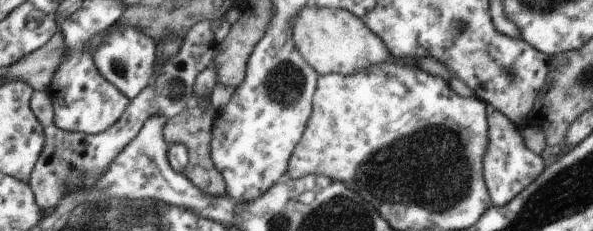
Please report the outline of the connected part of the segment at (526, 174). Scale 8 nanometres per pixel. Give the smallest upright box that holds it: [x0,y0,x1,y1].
[482,103,545,207]

